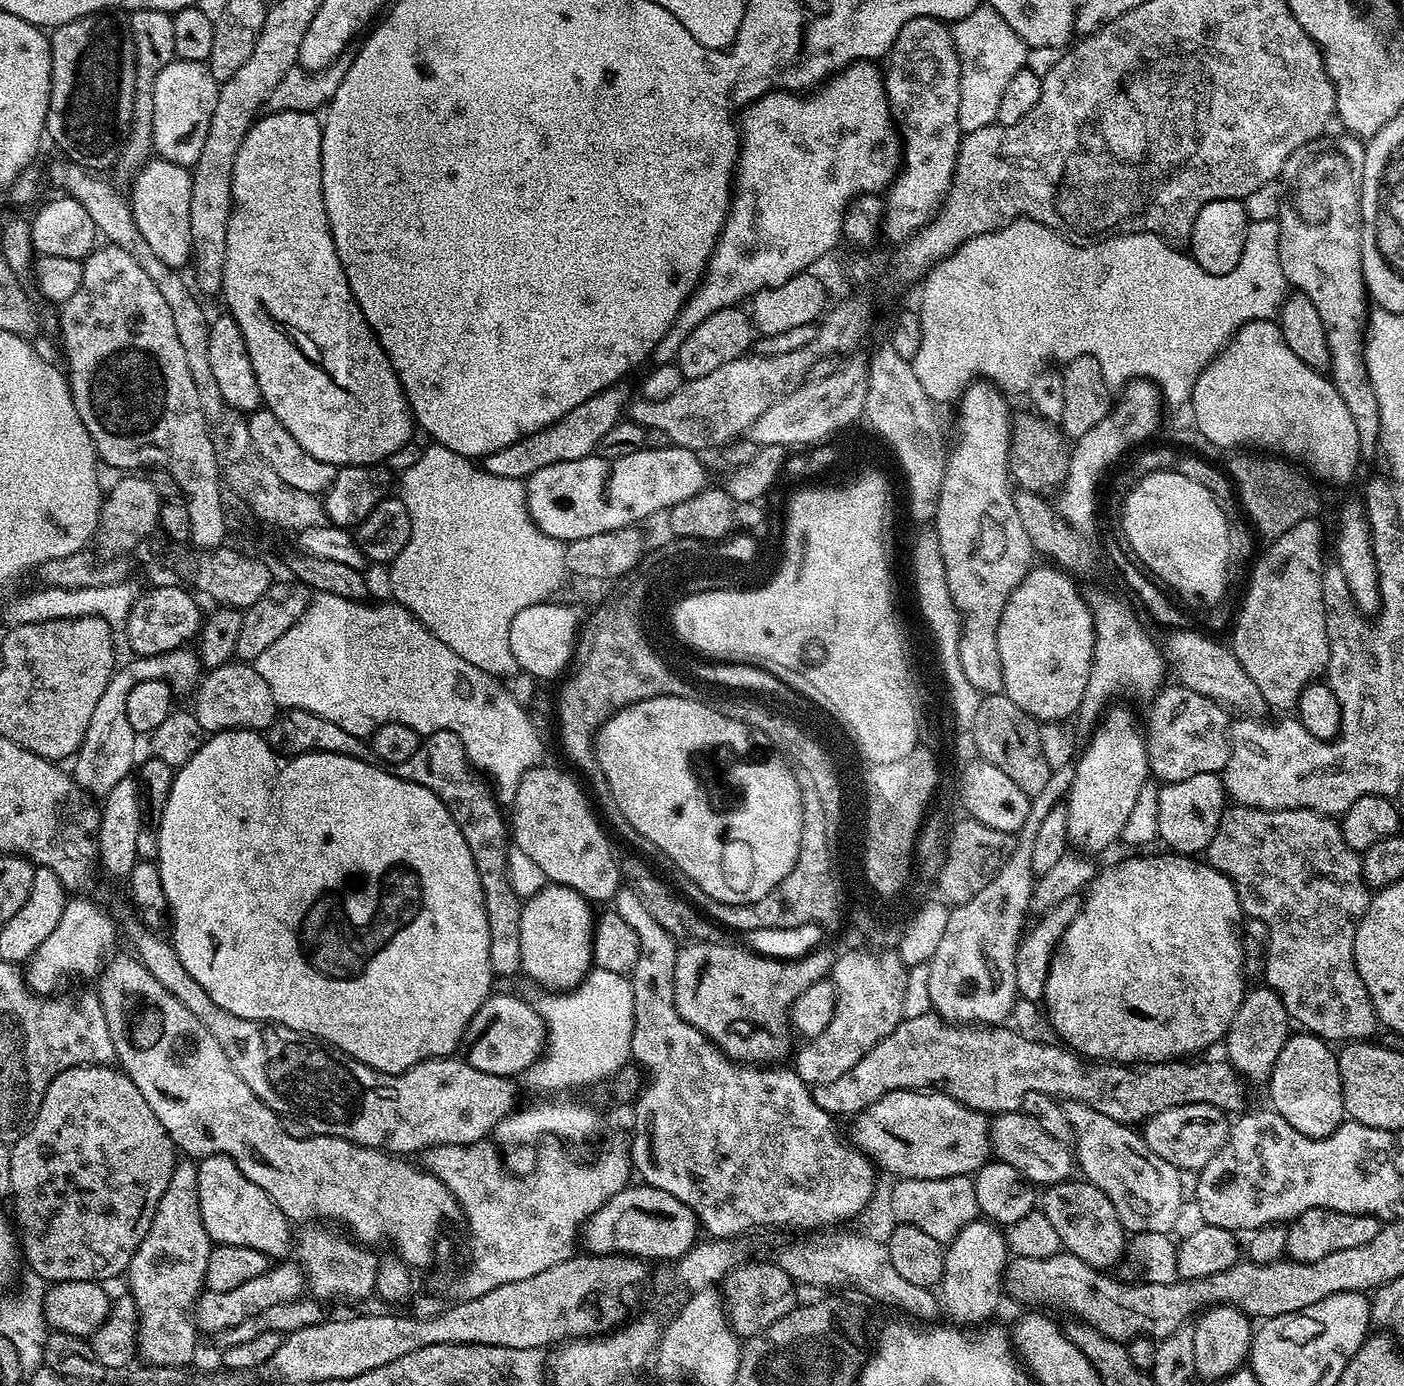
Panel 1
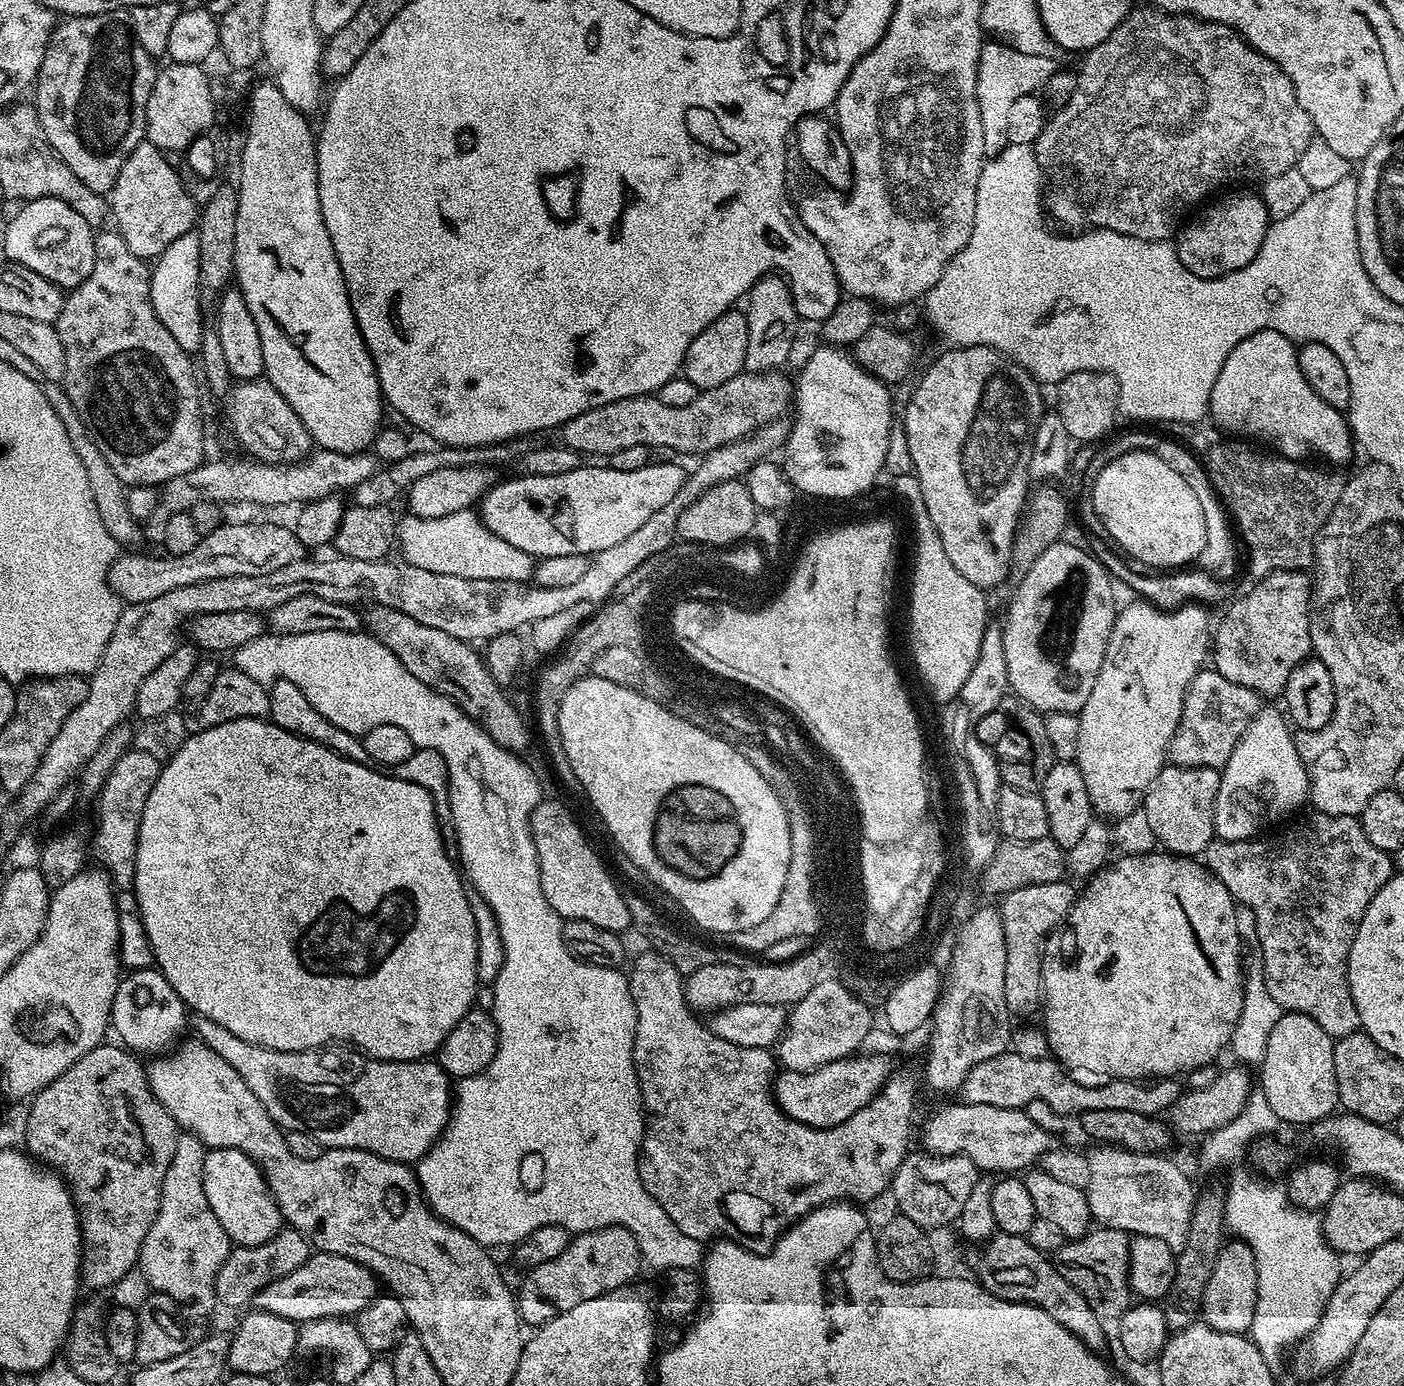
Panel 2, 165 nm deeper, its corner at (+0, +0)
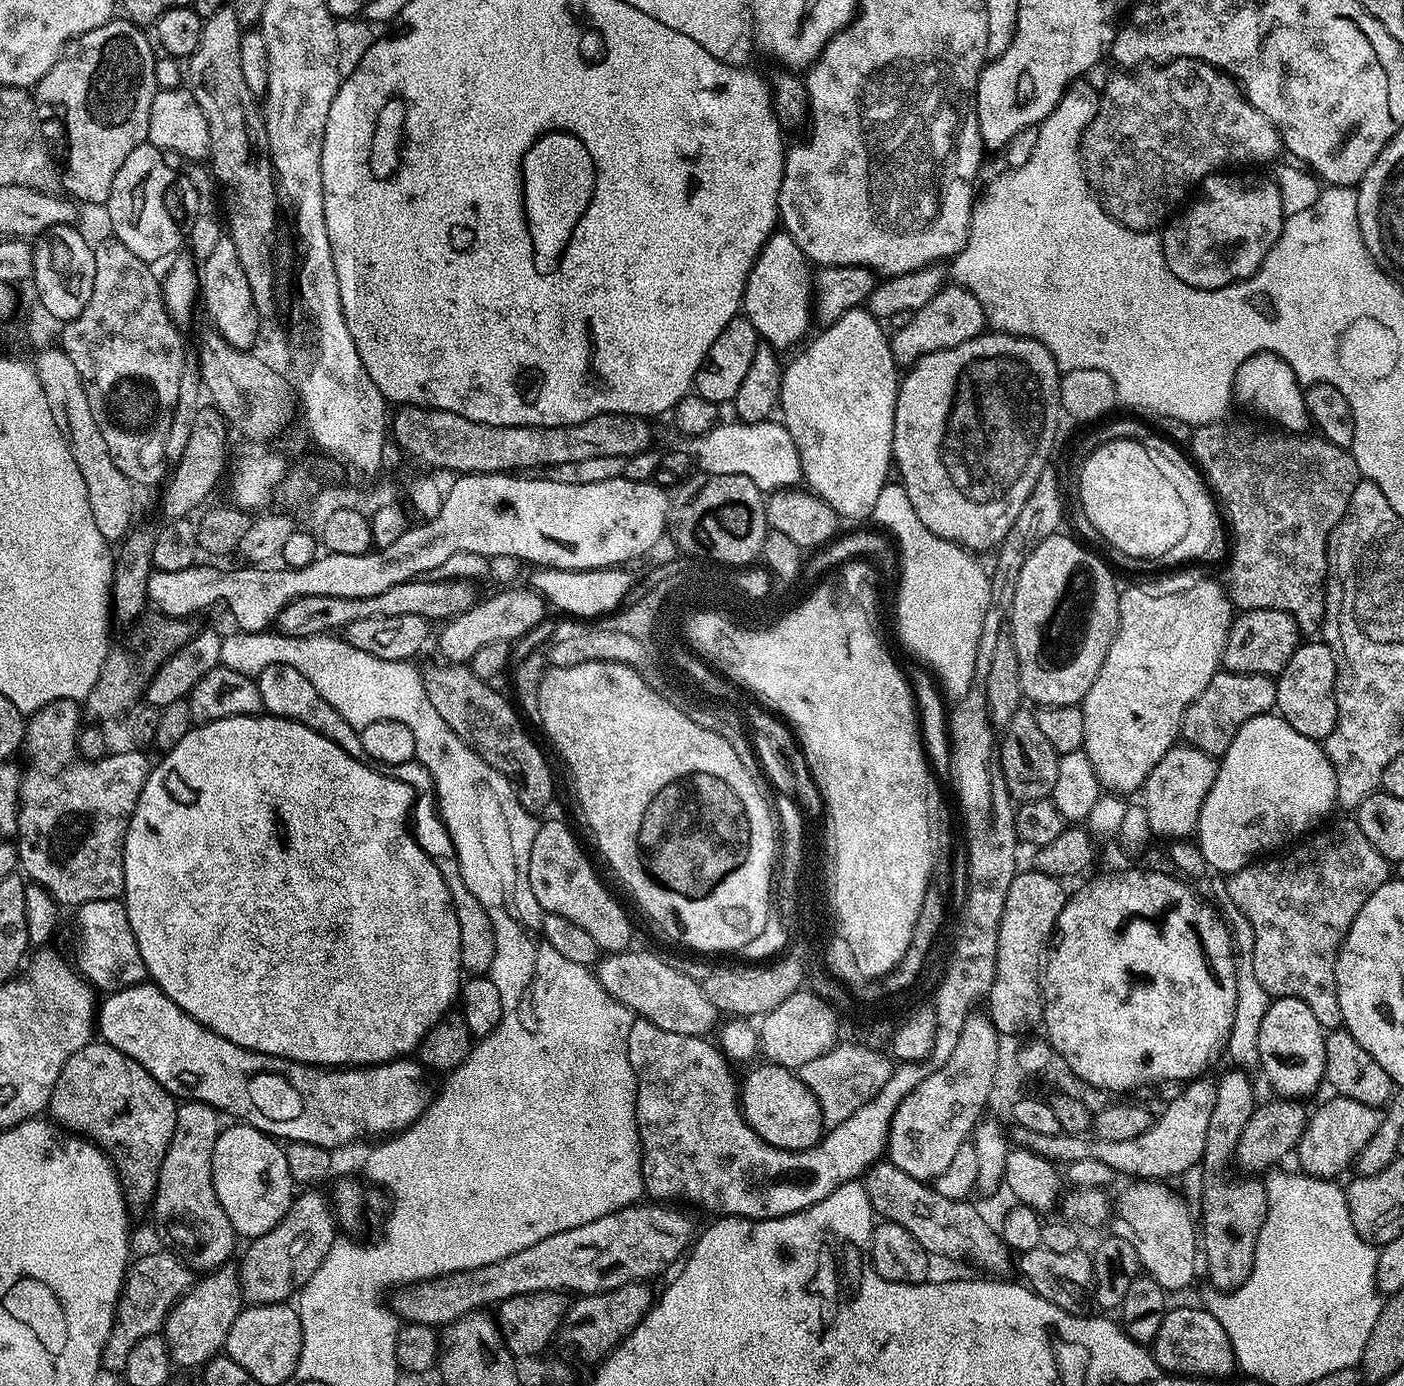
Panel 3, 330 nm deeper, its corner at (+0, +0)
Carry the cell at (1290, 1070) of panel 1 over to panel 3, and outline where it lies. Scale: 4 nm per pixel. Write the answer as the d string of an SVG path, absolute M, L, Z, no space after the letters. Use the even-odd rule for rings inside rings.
M1277 996L1269 1003L1266 1018L1258 1030L1259 1067L1264 1068L1264 1076L1272 1083L1272 1088L1280 1098L1305 1098L1319 1084L1325 1083L1326 1029L1314 1018L1310 1006L1298 998Z

